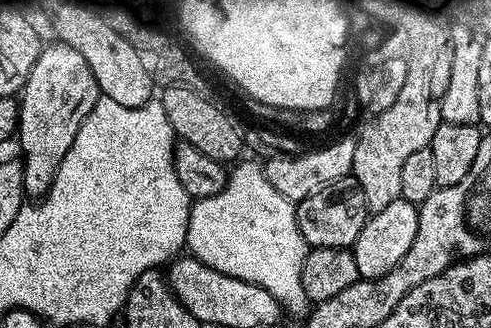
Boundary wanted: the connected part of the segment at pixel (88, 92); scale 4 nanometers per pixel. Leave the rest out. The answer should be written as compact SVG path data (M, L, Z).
M51 41L36 57L32 73L28 73L18 99L18 134L16 143L22 146L20 158L24 169L24 192L41 197L50 192L52 181L60 169L60 161L72 149L76 133L96 105L100 92L88 61L80 57L73 42Z

